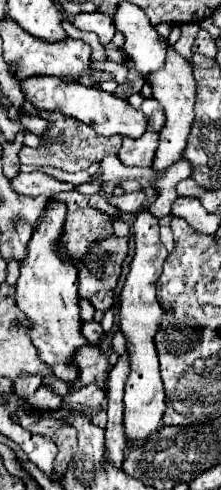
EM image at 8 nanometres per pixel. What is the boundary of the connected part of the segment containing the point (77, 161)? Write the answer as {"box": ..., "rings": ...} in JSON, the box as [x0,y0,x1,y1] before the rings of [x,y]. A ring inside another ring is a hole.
{"box":[20,101,122,173],"rings":[[[28,101],[24,103],[24,111],[28,115],[42,115],[48,121],[52,121],[52,127],[44,135],[52,137],[54,143],[50,147],[38,147],[38,149],[24,147],[20,151],[20,163],[26,163],[26,165],[50,165],[50,167],[58,167],[58,169],[68,171],[68,173],[76,173],[76,171],[88,169],[92,163],[100,163],[106,155],[118,155],[118,151],[120,151],[122,139],[118,139],[118,137],[102,137],[90,125],[84,125],[84,123],[76,121],[76,119],[62,117],[60,113],[50,113],[50,111],[40,113]],[[62,123],[64,123],[64,135],[58,135],[58,133],[62,133]]]}

